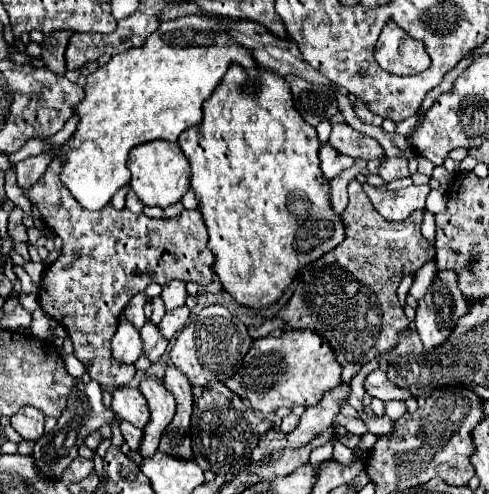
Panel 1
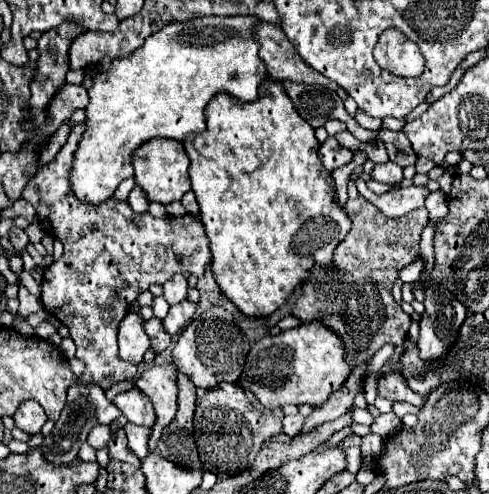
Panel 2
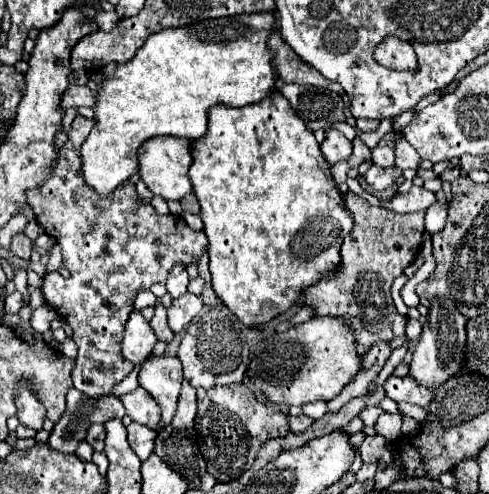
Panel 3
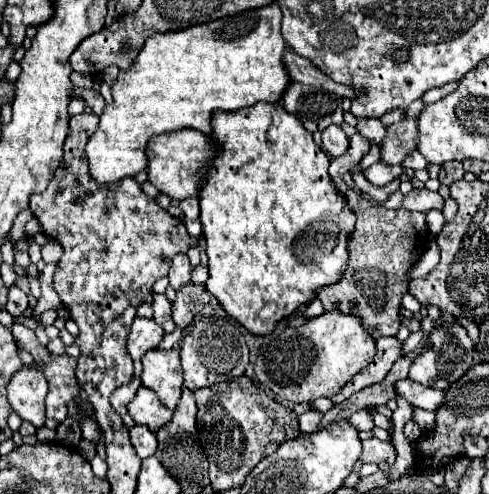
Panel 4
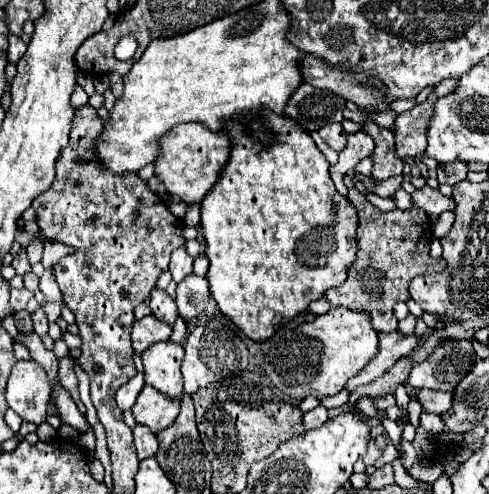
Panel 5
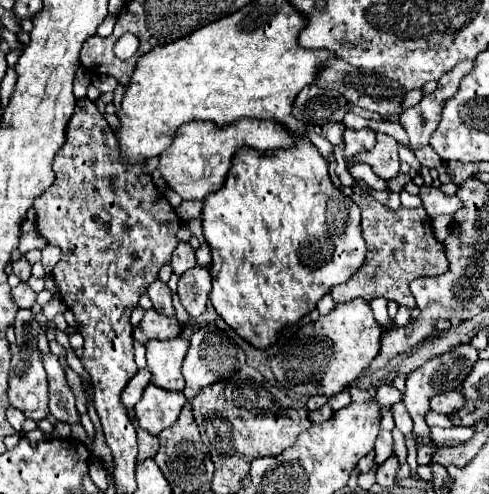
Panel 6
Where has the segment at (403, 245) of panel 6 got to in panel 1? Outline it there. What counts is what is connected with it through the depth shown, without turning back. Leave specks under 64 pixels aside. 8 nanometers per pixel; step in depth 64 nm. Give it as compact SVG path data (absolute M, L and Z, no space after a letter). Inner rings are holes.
M358 180L348 186L350 202L342 214L346 226L346 238L332 252L324 254L320 260L304 266L304 270L296 278L294 296L286 302L286 306L278 312L278 318L286 322L284 330L314 330L320 334L330 348L334 348L336 360L342 366L342 382L348 384L360 372L360 368L374 360L378 354L392 350L398 342L398 332L408 326L408 318L398 302L398 284L404 274L416 272L424 262L434 258L434 246L422 236L422 210L412 212L404 222L388 222L384 220L370 204L362 184Z

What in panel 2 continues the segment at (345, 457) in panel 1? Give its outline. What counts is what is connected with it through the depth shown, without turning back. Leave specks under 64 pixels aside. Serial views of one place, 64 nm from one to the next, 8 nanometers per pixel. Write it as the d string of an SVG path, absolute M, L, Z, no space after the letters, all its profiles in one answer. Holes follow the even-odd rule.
M359 446L344 448L346 454L347 467L346 469L353 474L356 474L362 466L361 450Z

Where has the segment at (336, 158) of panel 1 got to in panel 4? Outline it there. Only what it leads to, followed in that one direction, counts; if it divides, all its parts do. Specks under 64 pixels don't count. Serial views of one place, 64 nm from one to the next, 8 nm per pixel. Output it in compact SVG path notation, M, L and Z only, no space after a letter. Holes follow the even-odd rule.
M330 126L322 132L322 144L324 144L324 150L332 156L332 158L338 158L342 156L348 146L350 146L350 140L348 136L342 132L340 126Z

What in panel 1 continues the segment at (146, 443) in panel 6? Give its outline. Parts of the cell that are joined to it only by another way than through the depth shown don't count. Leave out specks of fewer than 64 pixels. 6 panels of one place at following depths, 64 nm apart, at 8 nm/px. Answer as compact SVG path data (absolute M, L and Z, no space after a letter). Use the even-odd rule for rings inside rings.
M120 422L118 428L120 428L120 432L122 432L122 436L124 436L126 444L128 444L128 448L130 450L138 450L140 440L142 440L142 430L136 428L136 426L132 426L132 424L128 424L128 422Z

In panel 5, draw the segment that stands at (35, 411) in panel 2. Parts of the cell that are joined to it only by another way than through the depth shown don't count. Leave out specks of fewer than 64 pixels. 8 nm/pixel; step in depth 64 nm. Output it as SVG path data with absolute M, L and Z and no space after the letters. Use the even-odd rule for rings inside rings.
M34 360L16 362L8 378L6 400L22 420L42 424L46 420L50 392L50 380L40 364Z

